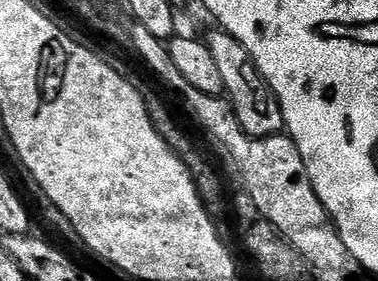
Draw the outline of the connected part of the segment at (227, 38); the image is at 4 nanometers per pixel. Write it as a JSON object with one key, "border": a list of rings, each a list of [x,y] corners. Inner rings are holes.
{"border":[[[216,30],[210,36],[207,36],[207,43],[211,50],[211,58],[215,58],[215,66],[219,66],[219,74],[223,78],[225,87],[224,95],[233,106],[233,112],[237,116],[239,126],[249,136],[275,136],[285,132],[285,119],[281,103],[277,101],[277,95],[269,88],[269,83],[262,78],[261,72],[255,66],[252,54],[243,46],[243,42],[236,40],[231,33],[224,30]]]}

